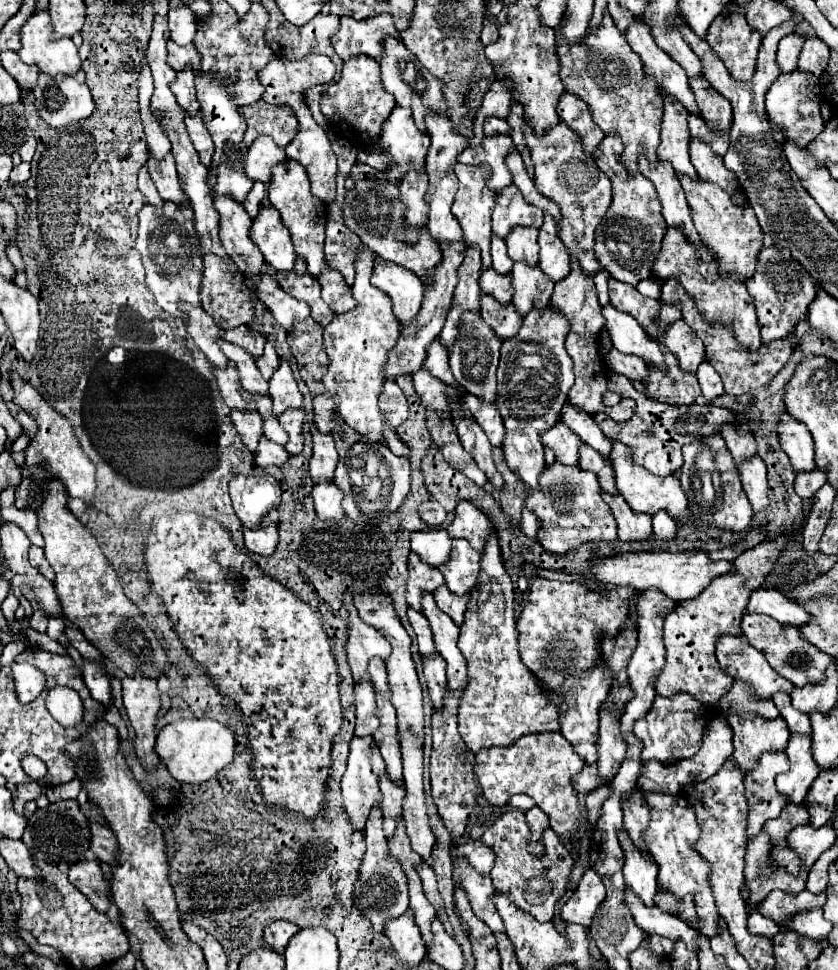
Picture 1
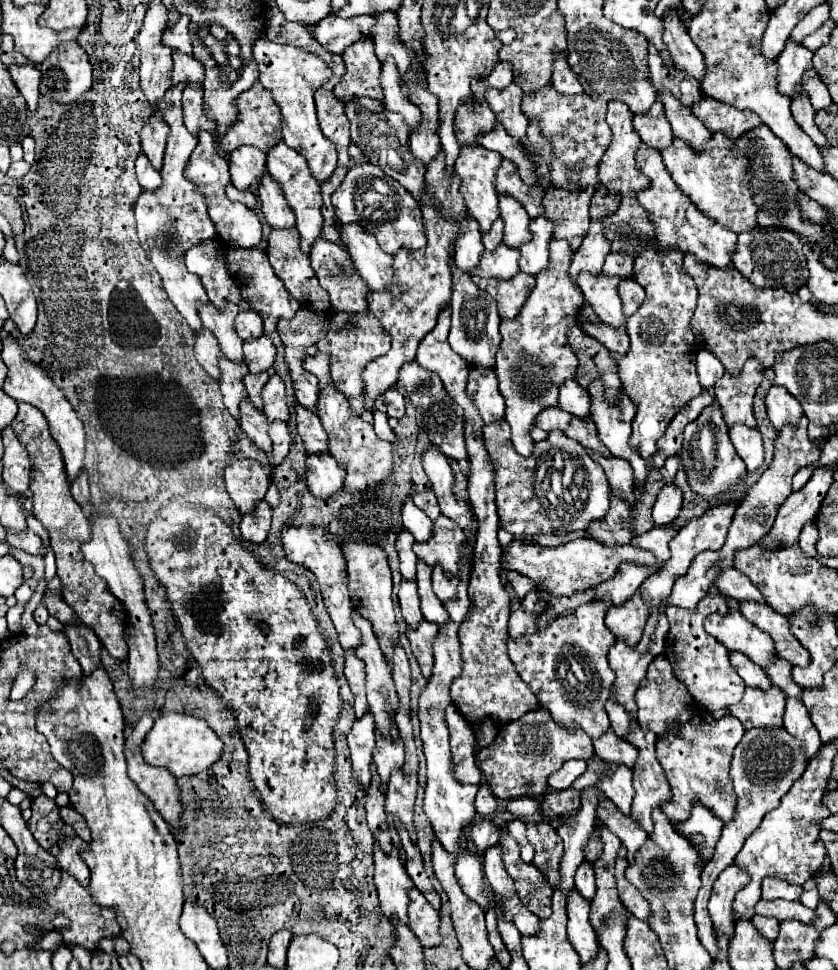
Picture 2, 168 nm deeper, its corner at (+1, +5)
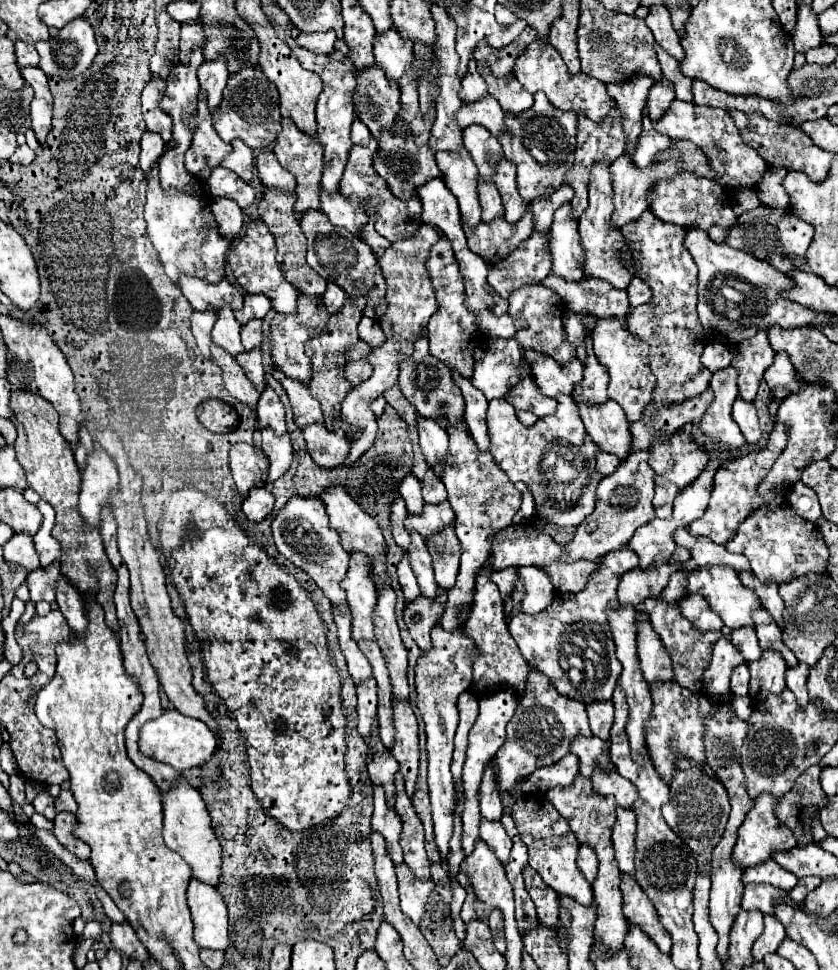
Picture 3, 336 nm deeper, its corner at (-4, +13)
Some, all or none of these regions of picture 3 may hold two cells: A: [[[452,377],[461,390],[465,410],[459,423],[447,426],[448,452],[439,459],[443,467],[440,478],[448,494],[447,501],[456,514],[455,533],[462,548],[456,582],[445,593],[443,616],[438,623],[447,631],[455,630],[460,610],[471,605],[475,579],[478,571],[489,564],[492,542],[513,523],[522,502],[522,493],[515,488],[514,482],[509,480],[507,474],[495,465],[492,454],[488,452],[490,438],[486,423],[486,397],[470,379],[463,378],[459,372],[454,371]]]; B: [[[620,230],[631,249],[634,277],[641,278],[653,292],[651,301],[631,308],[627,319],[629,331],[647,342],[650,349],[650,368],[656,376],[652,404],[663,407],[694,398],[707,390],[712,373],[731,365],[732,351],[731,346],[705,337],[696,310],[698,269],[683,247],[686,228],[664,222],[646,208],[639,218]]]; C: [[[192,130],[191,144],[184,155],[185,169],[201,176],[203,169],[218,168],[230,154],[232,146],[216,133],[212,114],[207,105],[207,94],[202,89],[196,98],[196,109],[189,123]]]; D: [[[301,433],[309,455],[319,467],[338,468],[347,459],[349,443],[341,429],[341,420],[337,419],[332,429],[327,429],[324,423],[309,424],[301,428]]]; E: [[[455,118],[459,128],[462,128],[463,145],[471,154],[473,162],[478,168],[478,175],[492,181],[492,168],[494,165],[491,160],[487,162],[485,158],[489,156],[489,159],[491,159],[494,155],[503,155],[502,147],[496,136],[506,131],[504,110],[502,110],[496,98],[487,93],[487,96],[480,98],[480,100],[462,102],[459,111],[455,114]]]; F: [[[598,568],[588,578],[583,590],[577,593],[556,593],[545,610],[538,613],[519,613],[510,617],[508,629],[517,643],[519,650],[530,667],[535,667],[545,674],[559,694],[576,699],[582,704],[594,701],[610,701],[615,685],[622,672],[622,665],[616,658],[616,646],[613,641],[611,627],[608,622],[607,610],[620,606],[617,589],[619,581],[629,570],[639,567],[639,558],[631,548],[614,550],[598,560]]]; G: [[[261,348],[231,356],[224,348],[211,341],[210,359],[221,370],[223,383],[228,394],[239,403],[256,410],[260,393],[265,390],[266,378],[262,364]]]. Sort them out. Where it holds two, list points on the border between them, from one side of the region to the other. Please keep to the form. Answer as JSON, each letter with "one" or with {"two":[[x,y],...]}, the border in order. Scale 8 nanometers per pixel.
{"A":{"two":[[463,418],[476,445],[487,451]]},"B":{"two":[[707,340],[699,360],[712,372]]},"C":"one","D":"one","E":{"two":[[462,129],[467,125],[480,124],[495,136]]},"F":"one","G":{"two":[[234,356],[246,377],[260,392]]}}

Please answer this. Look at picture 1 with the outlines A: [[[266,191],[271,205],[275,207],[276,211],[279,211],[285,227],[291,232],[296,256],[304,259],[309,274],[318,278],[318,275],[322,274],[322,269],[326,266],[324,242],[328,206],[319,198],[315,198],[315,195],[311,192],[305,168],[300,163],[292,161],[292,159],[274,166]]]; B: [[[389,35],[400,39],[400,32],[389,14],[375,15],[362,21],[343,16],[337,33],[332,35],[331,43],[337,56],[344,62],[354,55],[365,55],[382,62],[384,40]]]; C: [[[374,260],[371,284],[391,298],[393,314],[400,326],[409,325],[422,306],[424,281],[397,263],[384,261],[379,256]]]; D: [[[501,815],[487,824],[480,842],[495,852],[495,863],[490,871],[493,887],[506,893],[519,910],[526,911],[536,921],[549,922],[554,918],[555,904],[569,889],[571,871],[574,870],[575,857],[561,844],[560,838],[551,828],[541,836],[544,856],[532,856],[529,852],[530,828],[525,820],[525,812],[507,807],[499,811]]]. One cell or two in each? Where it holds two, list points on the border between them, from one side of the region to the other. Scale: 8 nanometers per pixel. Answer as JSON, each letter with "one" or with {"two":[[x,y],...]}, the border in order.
{"A":"one","B":"one","C":"one","D":"one"}

